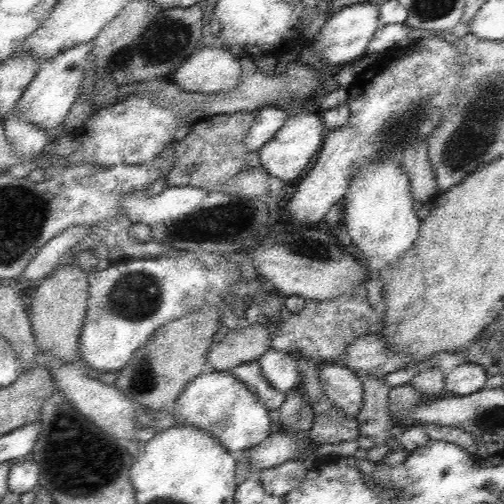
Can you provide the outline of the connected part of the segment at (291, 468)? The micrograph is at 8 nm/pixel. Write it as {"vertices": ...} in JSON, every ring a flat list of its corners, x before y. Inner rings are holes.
{"vertices":[[294,458,274,468,261,470,256,477,268,494,284,497,302,482,308,471,303,460]]}

